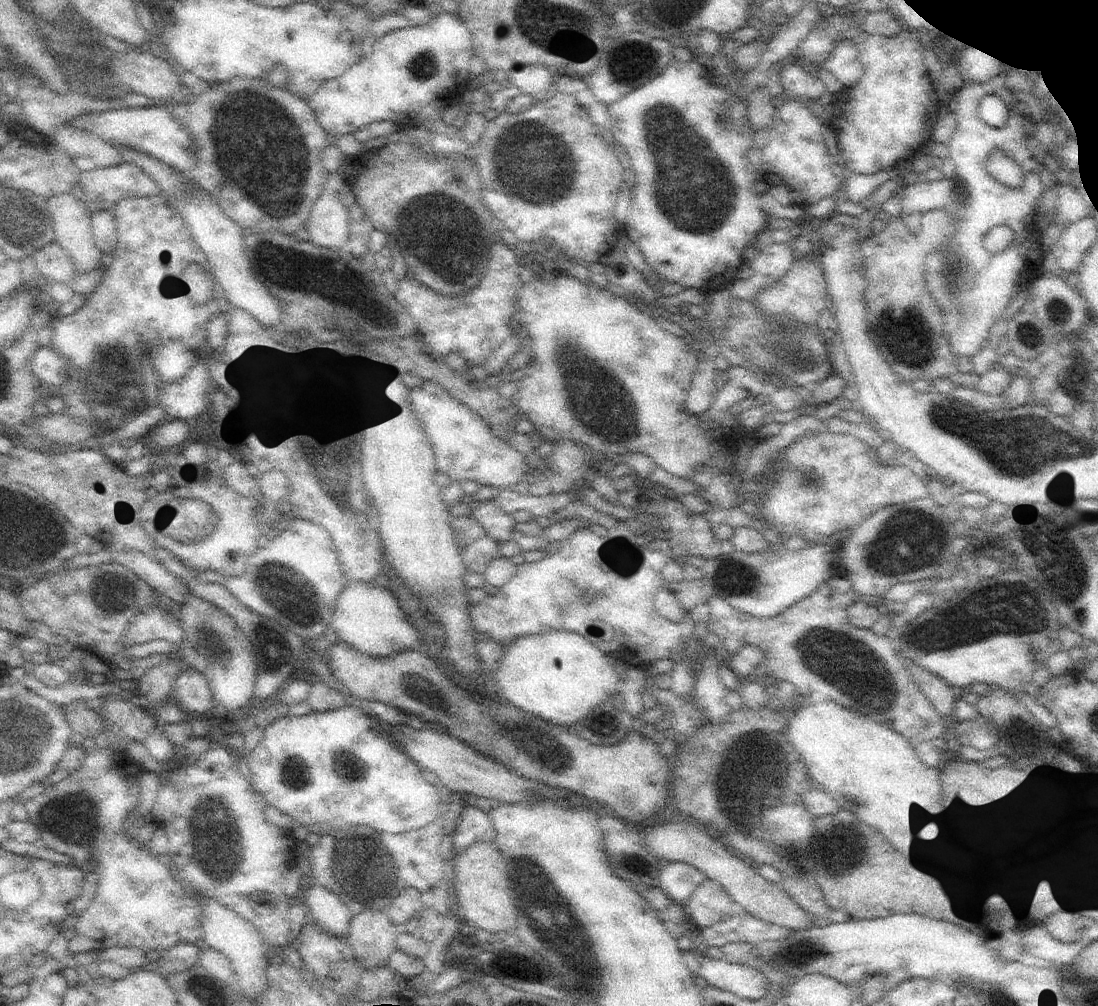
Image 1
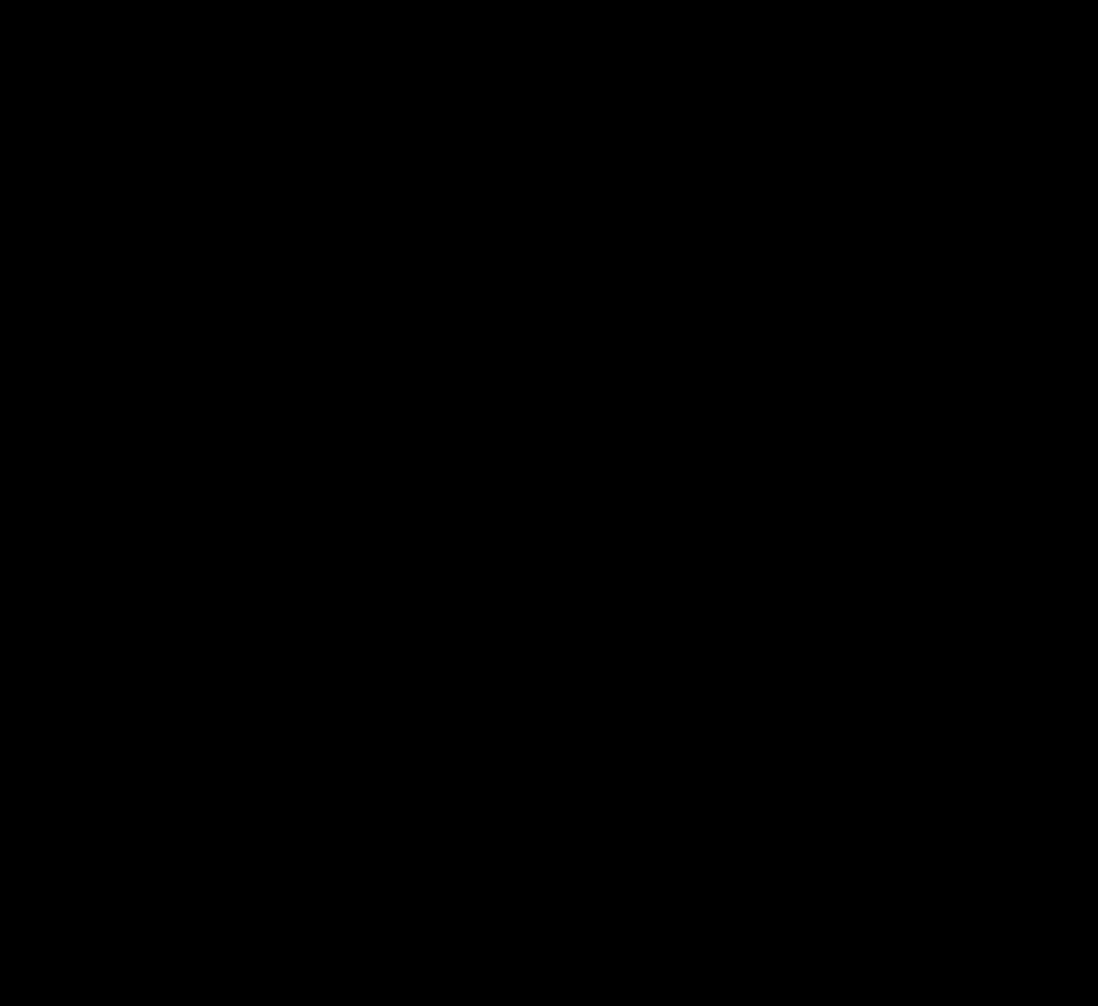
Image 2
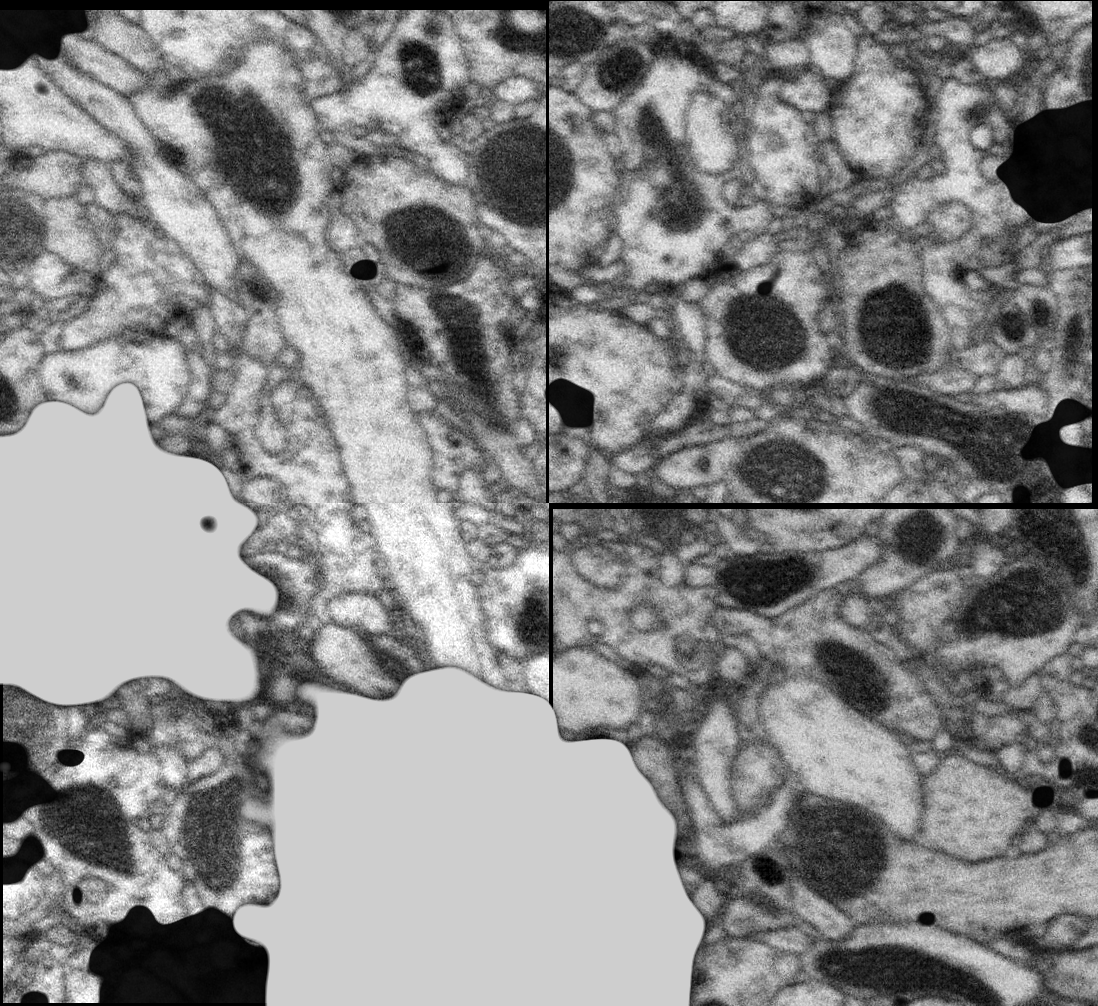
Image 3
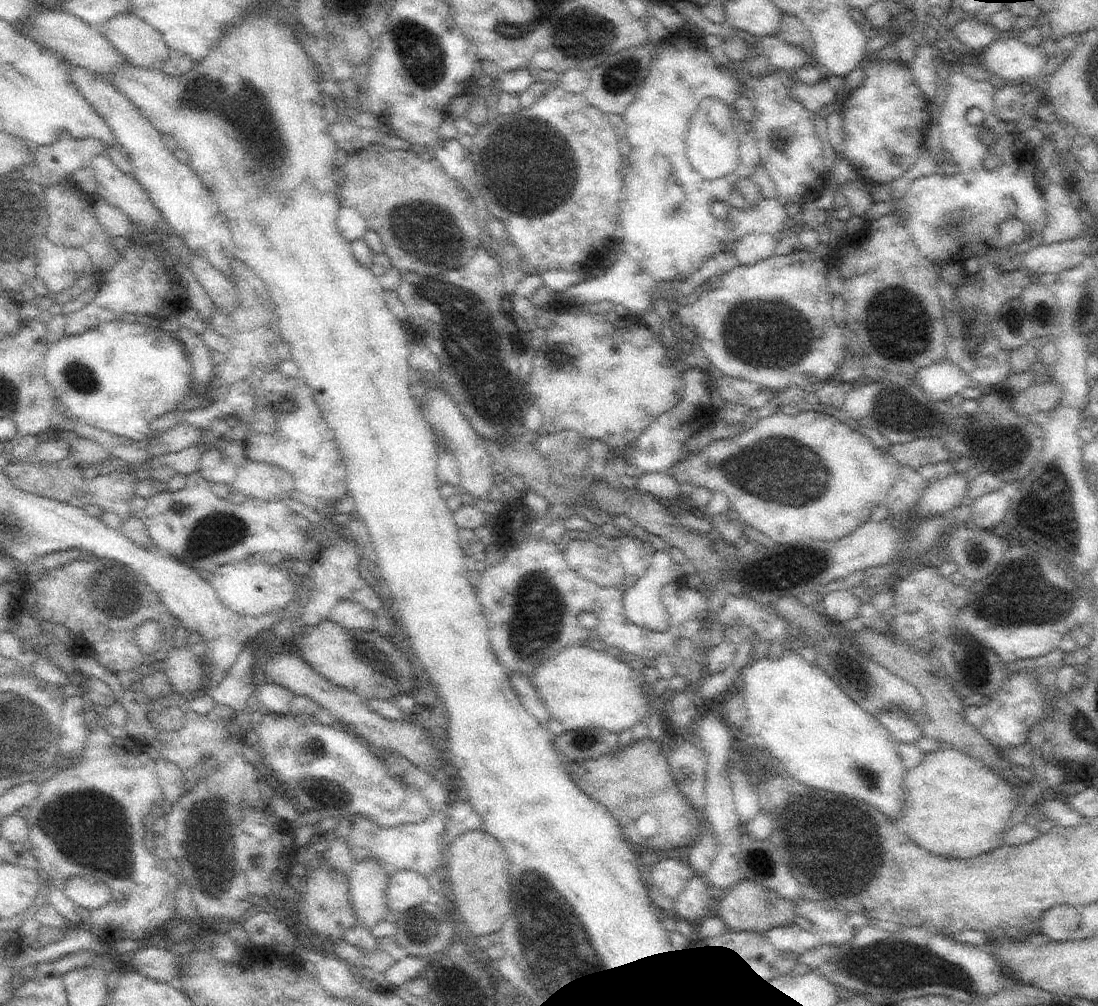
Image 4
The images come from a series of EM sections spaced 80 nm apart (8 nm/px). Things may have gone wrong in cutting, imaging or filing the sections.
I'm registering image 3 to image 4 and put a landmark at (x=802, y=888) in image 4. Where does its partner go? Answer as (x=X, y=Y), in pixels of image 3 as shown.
(x=806, y=893)

